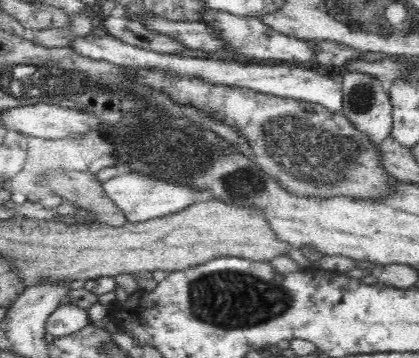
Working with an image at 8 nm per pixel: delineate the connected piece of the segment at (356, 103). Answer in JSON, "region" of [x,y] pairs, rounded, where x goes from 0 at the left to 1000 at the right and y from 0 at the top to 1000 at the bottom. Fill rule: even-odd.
{"region":[[[826,198],[816,212],[816,321],[840,341],[857,366],[883,377],[888,397],[907,408],[936,363],[936,282],[931,260],[907,221],[874,204]]]}

